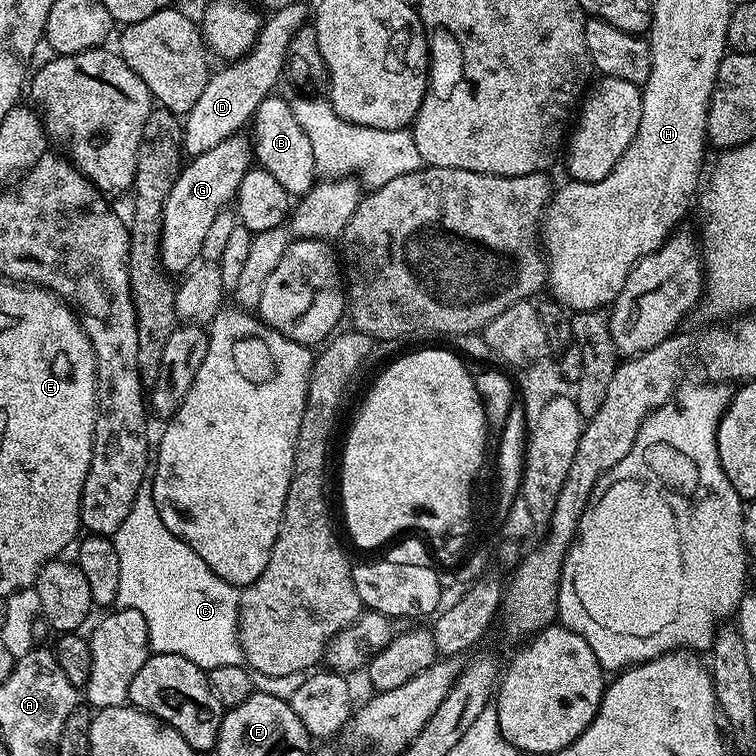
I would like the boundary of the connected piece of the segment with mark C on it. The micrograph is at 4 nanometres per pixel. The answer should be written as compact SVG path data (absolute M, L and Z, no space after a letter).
M144 483L134 498L134 506L130 506L130 514L118 526L114 543L118 550L118 598L116 604L122 608L133 608L146 618L148 631L148 647L152 652L162 654L182 654L182 658L190 658L194 666L211 670L218 666L238 666L244 664L244 651L240 645L240 593L235 584L226 582L214 574L194 554L194 550L182 538L178 538L162 522L162 514L158 514L158 506L152 497L151 483Z

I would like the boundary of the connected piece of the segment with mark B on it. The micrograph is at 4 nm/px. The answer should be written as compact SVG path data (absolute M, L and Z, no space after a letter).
M273 94L264 99L250 121L251 139L254 141L254 160L263 171L279 182L285 194L299 198L312 189L318 180L318 169L314 162L314 149L310 146L310 138L306 138L306 130L298 126L298 118L294 114L291 103L283 100L280 94Z

